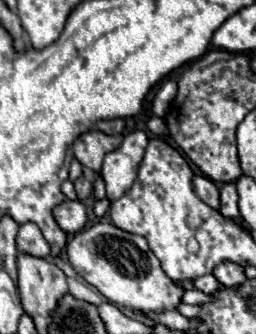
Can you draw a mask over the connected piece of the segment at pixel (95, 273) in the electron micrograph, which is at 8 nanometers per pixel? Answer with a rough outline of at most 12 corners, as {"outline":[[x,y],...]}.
{"outline":[[98,222],[66,244],[118,306],[174,310],[184,290],[142,236]]}

